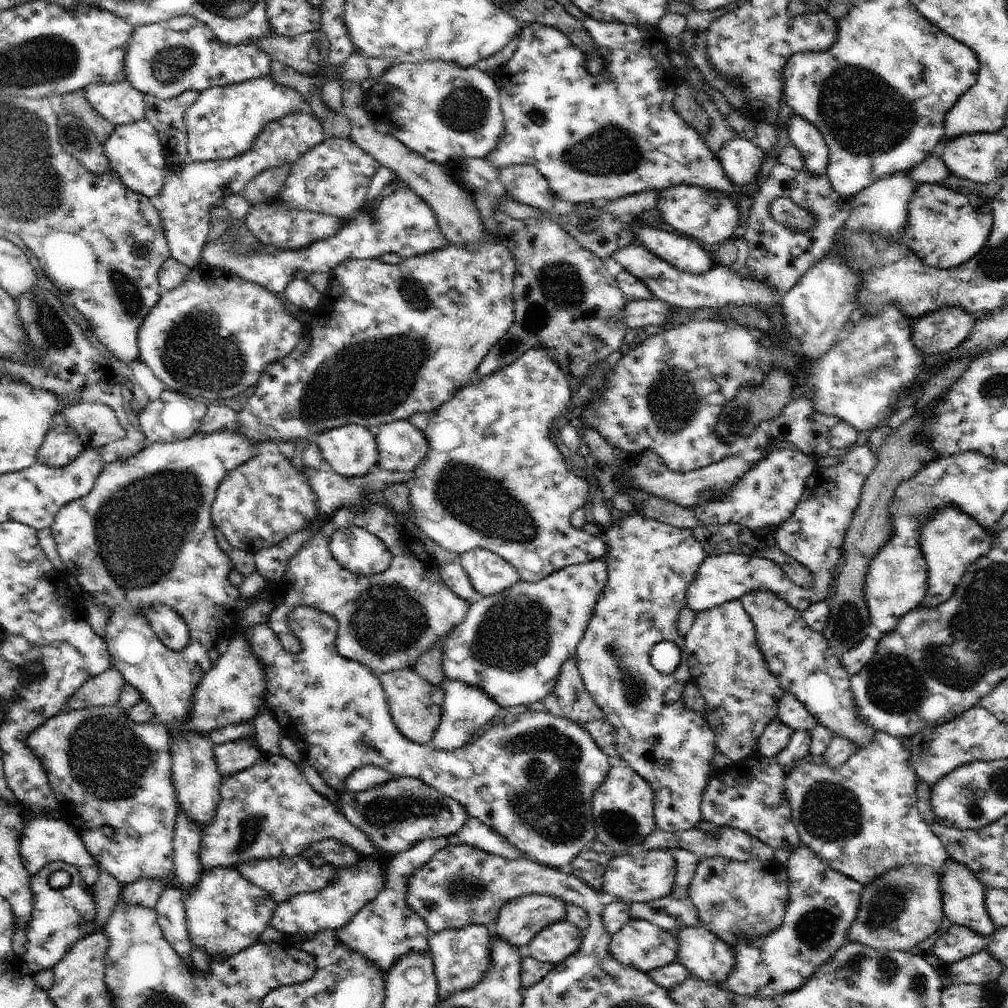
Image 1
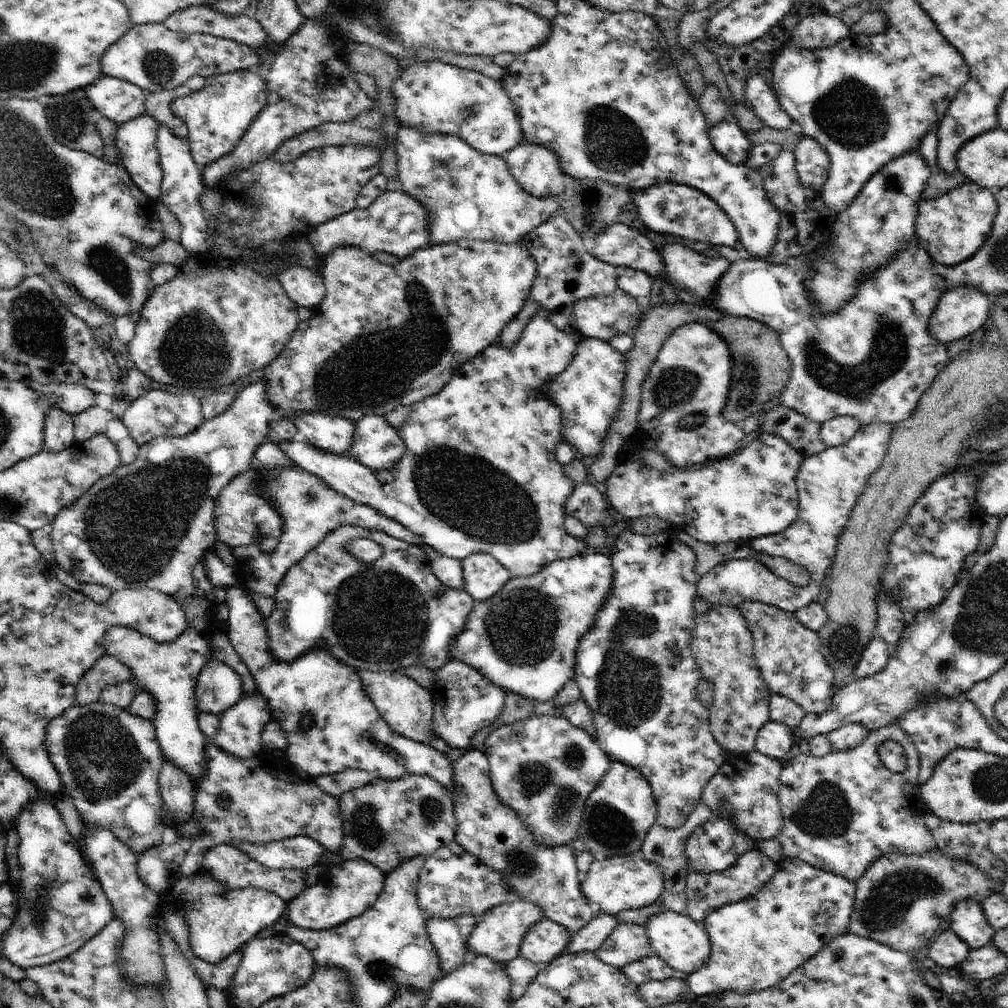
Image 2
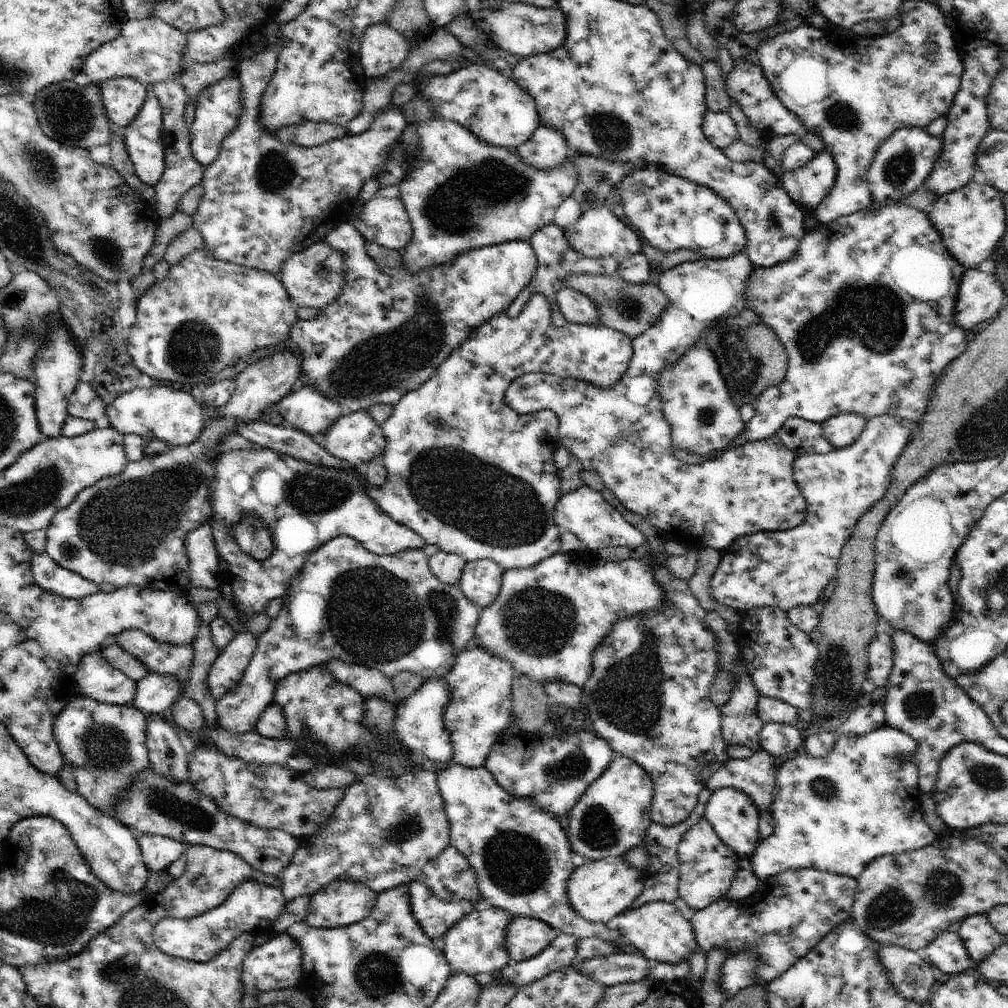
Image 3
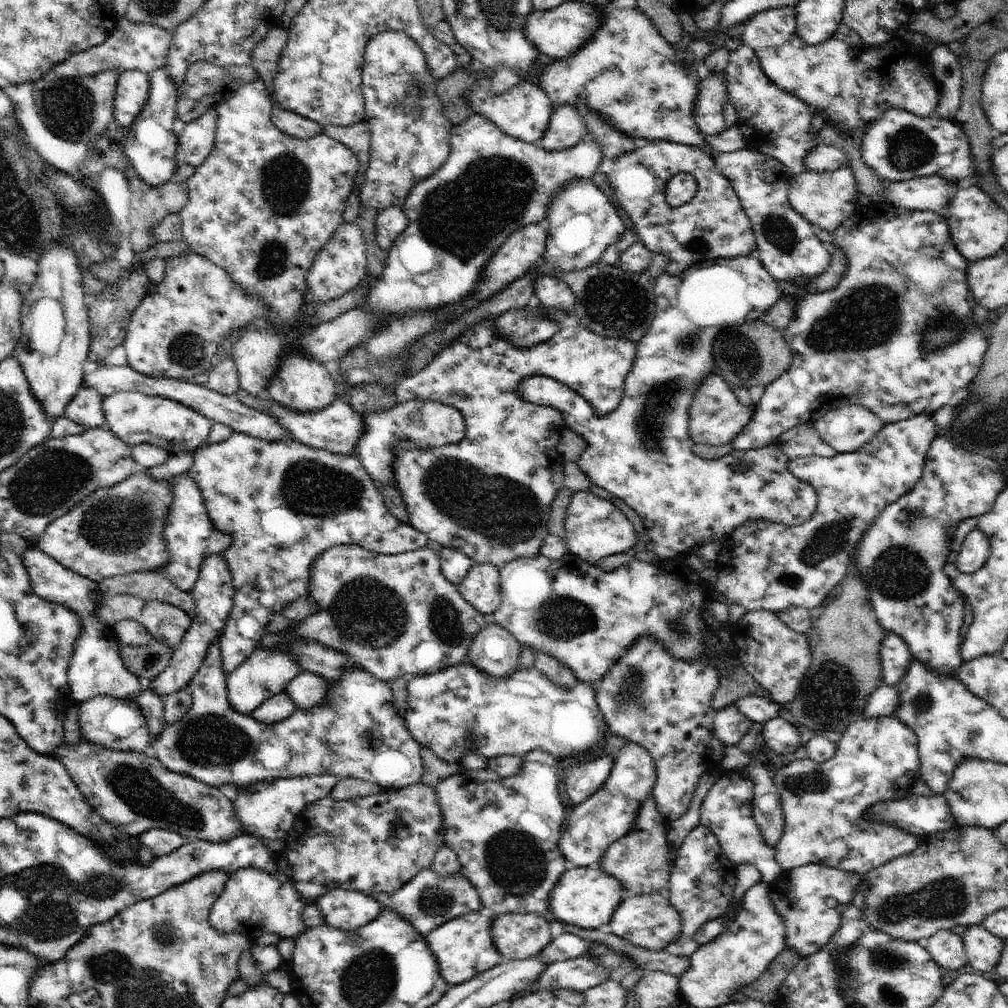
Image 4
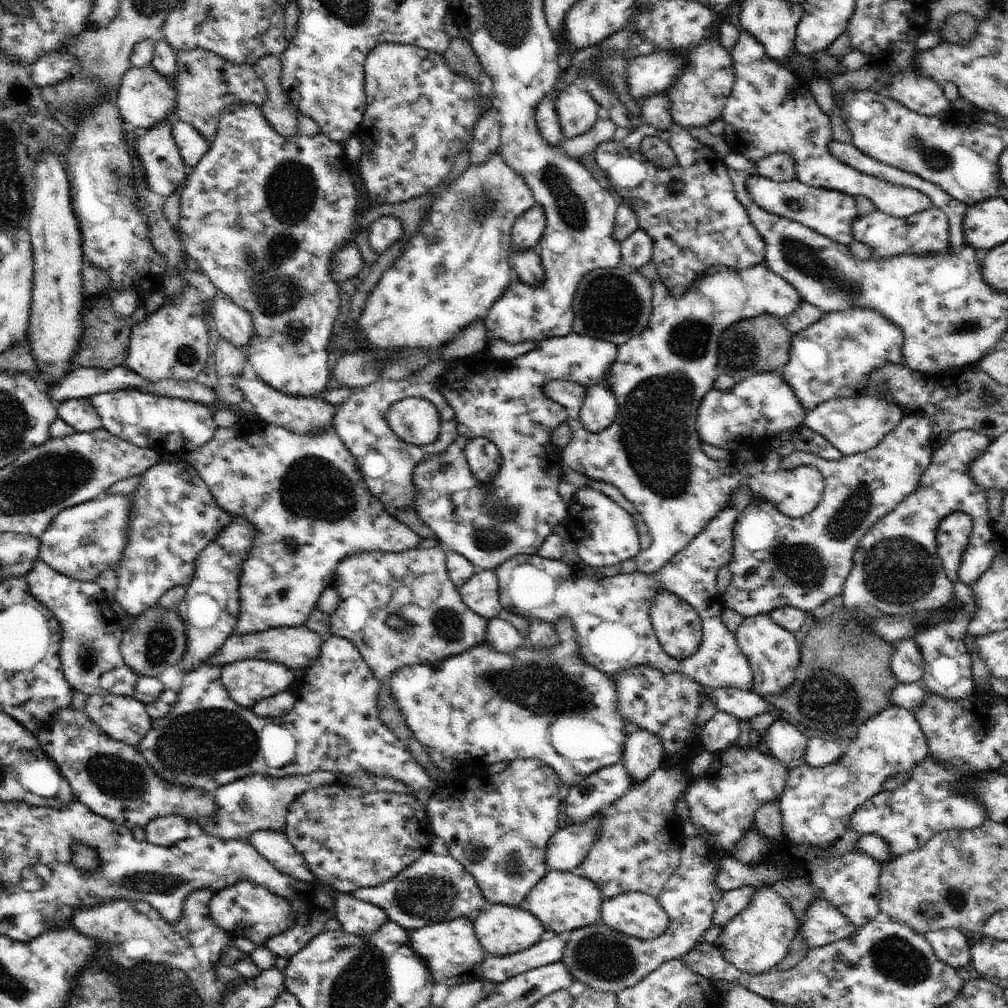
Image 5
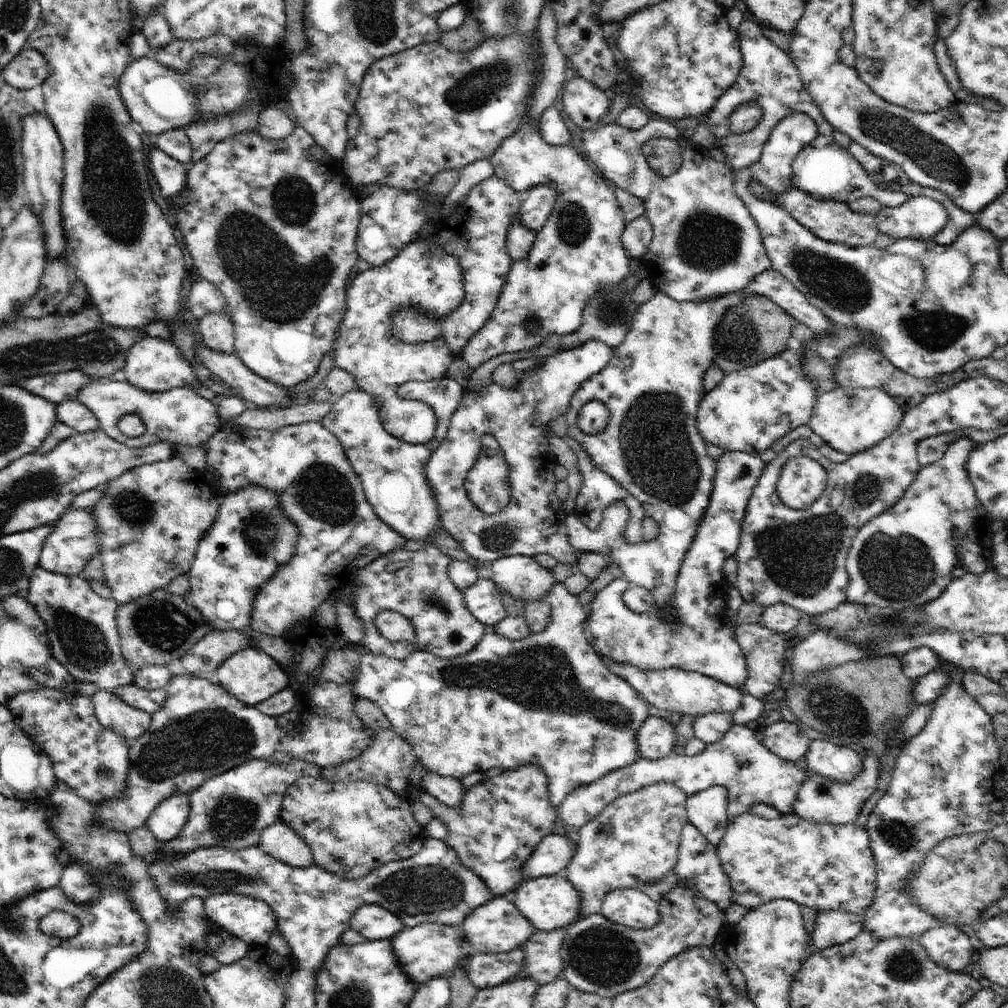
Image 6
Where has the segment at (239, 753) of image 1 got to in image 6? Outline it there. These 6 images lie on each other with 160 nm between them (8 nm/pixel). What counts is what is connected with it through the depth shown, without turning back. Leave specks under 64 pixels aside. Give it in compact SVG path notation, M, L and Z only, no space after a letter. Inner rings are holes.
M428 544L417 551L402 548L389 552L362 567L355 574L352 591L353 598L358 600L354 614L364 624L365 632L358 644L372 654L399 661L406 660L414 651L428 651L441 659L455 659L469 653L491 628L478 622L469 612L463 591L448 576L450 561L449 556ZM382 611L399 612L415 624L417 641L414 645L392 642L378 632L375 618ZM254 647L234 653L217 668L216 672L219 680L218 684L222 685L240 702L251 707L268 700L268 698L289 686L289 676L281 667L281 664L263 650Z

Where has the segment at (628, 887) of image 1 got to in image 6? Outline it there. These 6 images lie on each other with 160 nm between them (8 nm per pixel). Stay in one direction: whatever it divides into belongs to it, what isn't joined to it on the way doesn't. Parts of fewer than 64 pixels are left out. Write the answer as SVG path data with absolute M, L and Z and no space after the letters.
M563 874L526 879L515 892L514 904L538 931L552 932L568 927L578 921L581 916L581 894Z

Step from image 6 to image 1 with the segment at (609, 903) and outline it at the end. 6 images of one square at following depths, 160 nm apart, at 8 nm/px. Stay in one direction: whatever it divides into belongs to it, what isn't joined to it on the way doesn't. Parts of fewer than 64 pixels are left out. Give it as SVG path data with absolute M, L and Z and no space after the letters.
M704 926L680 927L670 931L679 938L678 962L682 963L691 972L692 976L719 985L726 982L730 973L734 972L737 960L733 948L726 941L713 935Z

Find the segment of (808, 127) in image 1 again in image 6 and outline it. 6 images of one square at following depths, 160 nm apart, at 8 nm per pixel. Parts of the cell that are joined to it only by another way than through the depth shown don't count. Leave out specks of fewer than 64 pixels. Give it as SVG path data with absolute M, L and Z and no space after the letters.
M756 177L749 184L749 190L760 200L773 199L775 205L786 209L794 220L797 220L803 227L806 227L821 239L858 248L872 245L878 236L879 230L875 223L875 215L858 214L848 207L848 203L818 200L794 186L788 187L788 190L781 193L771 193L771 190L767 189L765 184L759 183Z

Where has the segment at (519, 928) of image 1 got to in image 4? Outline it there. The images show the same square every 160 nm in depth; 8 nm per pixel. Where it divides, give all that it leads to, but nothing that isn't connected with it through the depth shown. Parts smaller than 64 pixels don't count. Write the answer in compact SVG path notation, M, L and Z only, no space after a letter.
M470 912L465 916L460 916L446 922L443 926L436 928L433 932L430 932L425 937L426 944L440 966L440 976L444 978L444 981L450 986L460 985L461 983L467 982L474 978L474 976L483 974L488 970L491 970L494 966L499 965L503 959L496 950L494 942L492 942L492 934L490 934L490 928L492 928L493 918L488 916L482 916L480 912Z

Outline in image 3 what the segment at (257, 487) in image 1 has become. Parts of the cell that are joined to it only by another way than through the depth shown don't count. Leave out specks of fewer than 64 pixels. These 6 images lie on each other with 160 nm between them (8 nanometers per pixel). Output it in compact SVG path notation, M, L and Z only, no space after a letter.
M246 513L233 524L229 530L233 539L239 544L242 552L255 558L257 561L266 560L274 552L274 541L269 531L269 526L262 517L255 517Z

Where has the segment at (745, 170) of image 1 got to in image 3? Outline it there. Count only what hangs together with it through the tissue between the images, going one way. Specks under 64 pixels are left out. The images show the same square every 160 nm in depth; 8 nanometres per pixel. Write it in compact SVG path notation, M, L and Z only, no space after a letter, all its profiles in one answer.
M707 111L703 122L704 136L720 150L726 150L734 141L739 140L736 124L728 113Z

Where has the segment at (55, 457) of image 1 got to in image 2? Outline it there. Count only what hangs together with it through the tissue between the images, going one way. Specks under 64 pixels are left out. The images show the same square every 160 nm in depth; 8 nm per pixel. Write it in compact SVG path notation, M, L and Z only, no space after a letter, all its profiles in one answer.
M52 406L45 418L41 450L57 453L70 448L76 442L73 416Z

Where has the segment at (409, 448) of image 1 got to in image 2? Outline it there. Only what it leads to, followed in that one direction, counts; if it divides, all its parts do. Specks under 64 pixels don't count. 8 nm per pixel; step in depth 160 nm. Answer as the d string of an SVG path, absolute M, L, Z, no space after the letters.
M368 415L354 424L354 444L350 456L374 472L395 471L406 452L399 430L382 415Z

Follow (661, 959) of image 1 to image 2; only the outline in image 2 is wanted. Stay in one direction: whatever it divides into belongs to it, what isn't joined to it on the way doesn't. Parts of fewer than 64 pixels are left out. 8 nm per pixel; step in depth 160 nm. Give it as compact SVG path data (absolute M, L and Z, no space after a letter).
M618 923L614 932L610 933L594 954L602 962L619 969L646 957L656 956L646 927L634 923Z

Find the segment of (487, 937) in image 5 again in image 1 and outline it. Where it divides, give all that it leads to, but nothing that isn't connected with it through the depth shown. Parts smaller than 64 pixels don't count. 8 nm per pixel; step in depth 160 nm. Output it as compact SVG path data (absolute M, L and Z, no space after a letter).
M560 921L541 930L521 951L524 957L557 965L578 952L584 935L570 921Z

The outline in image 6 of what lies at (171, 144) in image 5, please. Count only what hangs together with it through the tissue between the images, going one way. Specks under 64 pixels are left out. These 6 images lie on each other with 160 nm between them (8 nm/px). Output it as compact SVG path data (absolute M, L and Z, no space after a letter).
M153 143L147 147L148 167L151 168L164 199L181 194L186 186L188 168Z

